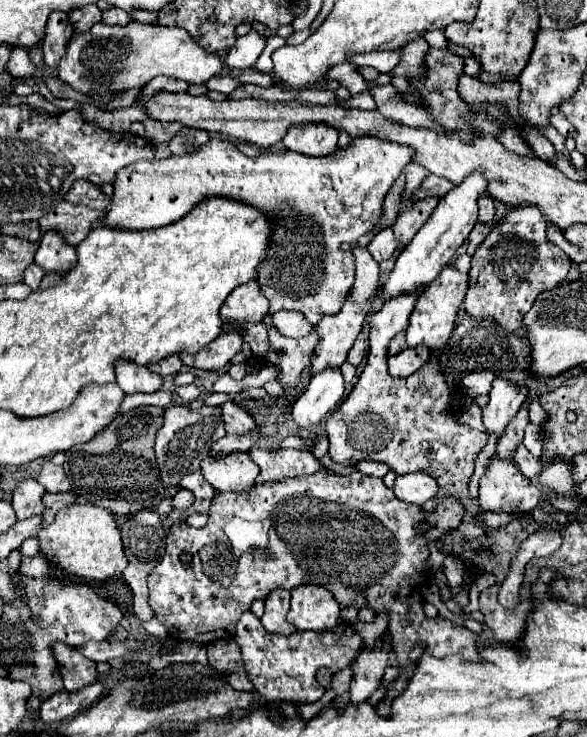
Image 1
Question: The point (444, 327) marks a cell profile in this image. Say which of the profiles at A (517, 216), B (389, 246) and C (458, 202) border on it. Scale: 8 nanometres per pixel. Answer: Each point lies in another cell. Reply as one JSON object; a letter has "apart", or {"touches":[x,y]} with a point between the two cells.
{"A":{"touches":[465,293]},"B":"apart","C":{"touches":[438,274]}}

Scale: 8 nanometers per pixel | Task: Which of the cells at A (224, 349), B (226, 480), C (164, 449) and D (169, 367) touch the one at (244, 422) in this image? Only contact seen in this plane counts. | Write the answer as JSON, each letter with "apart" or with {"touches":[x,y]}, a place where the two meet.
{"A":"apart","B":"apart","C":{"touches":[223,420]},"D":"apart"}

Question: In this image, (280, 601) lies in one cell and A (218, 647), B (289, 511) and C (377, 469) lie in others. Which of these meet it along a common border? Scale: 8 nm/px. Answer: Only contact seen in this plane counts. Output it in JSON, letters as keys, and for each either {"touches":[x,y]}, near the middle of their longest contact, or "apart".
{"A":"apart","B":{"touches":[276,588]},"C":"apart"}

